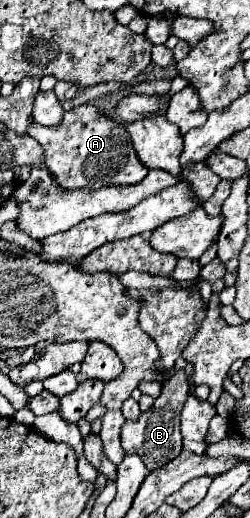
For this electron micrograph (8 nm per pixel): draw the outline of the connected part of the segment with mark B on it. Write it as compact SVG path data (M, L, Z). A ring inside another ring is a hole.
M180 357L176 361L174 375L162 385L160 397L154 401L154 405L140 415L138 421L126 421L122 425L122 447L126 453L138 453L138 457L146 463L148 469L164 467L168 461L172 461L182 451L182 435L180 435L180 411L190 395L190 387L186 383L184 373L186 361Z

